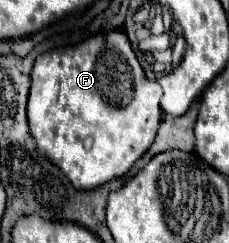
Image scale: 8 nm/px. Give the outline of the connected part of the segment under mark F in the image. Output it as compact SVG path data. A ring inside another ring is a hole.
M114 30L96 34L78 46L50 50L36 58L28 100L28 124L40 152L44 152L76 190L94 190L112 178L124 176L154 142L162 118L160 86L146 78L130 40Z

